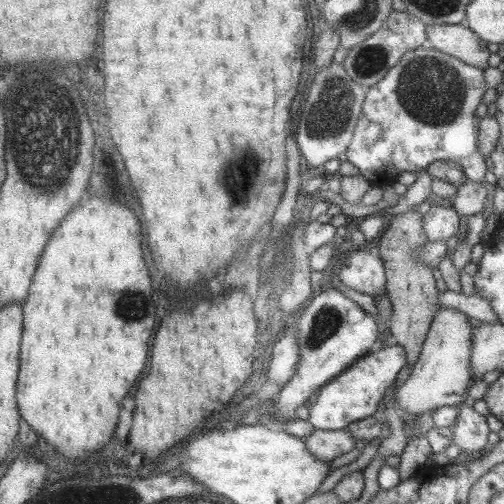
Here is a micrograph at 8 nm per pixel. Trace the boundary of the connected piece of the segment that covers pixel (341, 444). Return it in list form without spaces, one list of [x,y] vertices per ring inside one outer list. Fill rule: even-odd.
[[[314,429],[309,437],[303,439],[307,450],[320,461],[330,462],[336,456],[349,452],[356,440],[345,429],[318,430]]]

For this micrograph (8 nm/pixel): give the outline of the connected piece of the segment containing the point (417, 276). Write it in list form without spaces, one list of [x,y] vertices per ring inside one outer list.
[[[411,209],[403,214],[392,216],[389,228],[380,239],[375,240],[377,253],[383,262],[385,290],[390,300],[392,311],[388,316],[387,327],[392,343],[404,349],[406,363],[415,365],[425,340],[431,319],[438,307],[438,291],[431,269],[416,258],[414,250],[426,240],[422,231],[422,218]]]

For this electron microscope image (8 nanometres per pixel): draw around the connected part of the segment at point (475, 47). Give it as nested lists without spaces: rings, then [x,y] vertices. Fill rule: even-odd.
[[[433,24],[426,26],[426,42],[427,45],[433,47],[435,50],[450,54],[452,57],[465,61],[471,66],[475,66],[475,68],[483,70],[488,67],[487,58],[490,53],[487,51],[487,42],[477,37],[464,24]]]

